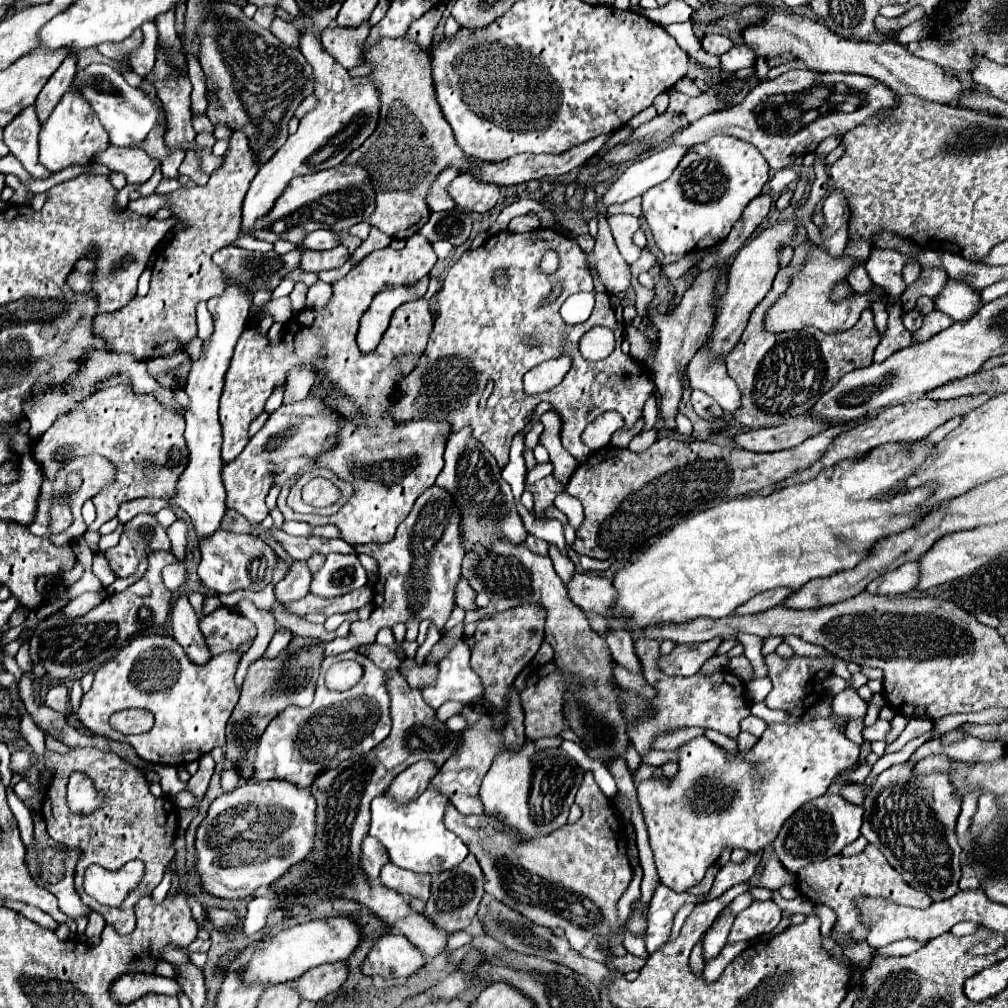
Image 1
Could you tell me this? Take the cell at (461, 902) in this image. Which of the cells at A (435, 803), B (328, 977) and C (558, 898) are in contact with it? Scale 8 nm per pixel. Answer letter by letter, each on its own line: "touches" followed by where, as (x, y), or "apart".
A: touches (451, 868)
B: apart
C: touches (480, 868)

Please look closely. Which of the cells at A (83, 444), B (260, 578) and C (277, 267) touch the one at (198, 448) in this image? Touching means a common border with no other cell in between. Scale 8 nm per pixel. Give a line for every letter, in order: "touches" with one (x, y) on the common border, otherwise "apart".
A: touches (188, 456)
B: touches (211, 534)
C: touches (240, 284)

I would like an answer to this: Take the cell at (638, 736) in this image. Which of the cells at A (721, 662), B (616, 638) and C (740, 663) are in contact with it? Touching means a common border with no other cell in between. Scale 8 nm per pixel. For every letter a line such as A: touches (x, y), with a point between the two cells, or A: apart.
A: touches (713, 673)
B: touches (637, 656)
C: touches (736, 675)

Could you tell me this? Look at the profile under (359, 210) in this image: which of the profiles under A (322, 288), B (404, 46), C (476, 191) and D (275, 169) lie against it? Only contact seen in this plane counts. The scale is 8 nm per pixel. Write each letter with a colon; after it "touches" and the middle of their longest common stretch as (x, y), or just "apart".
A: apart
B: touches (372, 184)
C: apart
D: touches (287, 188)

